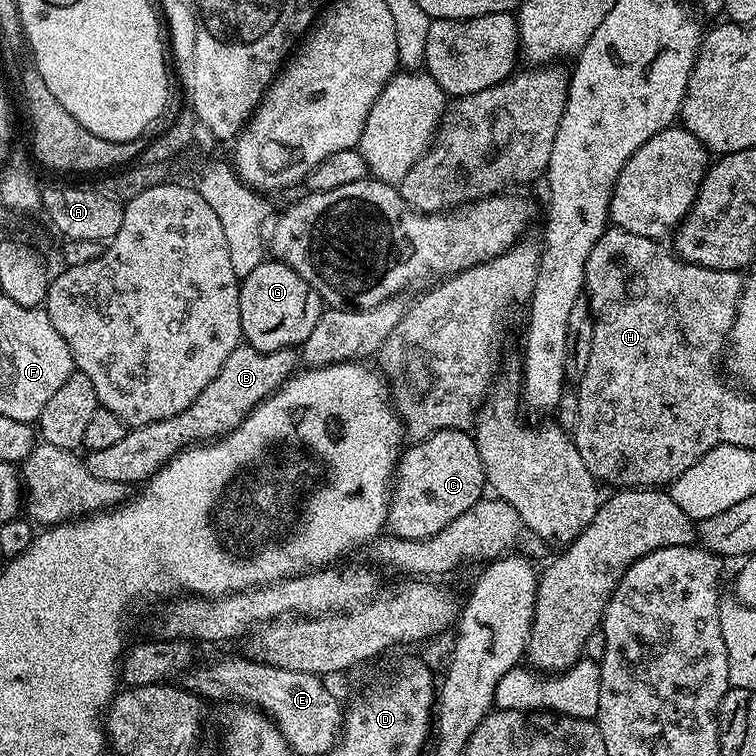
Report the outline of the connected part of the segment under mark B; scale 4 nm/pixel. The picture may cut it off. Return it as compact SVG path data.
M247 346L235 348L230 358L222 362L222 370L218 370L214 382L210 382L210 386L206 386L206 390L202 390L202 394L198 394L198 398L194 398L194 402L190 402L182 414L174 414L174 418L162 418L146 426L129 428L128 433L115 446L88 452L86 463L90 474L106 482L143 485L184 449L215 442L221 436L233 432L267 396L277 392L288 377L297 371L296 360L298 364L296 348L273 352L259 352Z

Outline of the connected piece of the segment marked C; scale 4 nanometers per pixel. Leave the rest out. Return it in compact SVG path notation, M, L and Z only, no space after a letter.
M464 430L435 432L430 438L415 441L408 447L401 451L400 460L396 464L396 475L388 501L387 527L391 535L403 540L425 540L436 536L438 530L446 530L446 526L450 526L450 522L454 522L458 514L466 514L470 506L481 500L486 492L484 467L475 439Z

